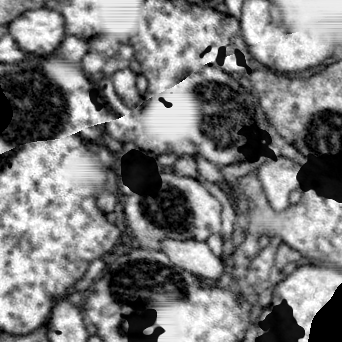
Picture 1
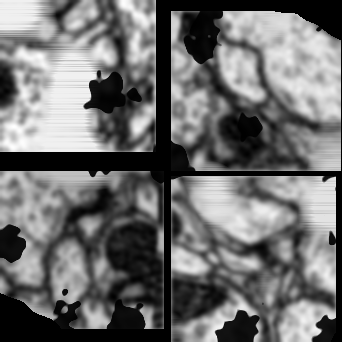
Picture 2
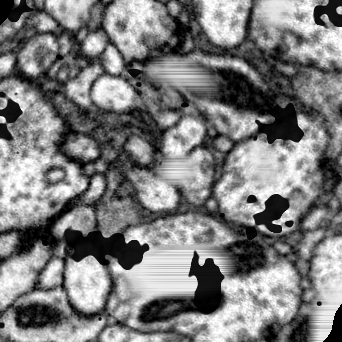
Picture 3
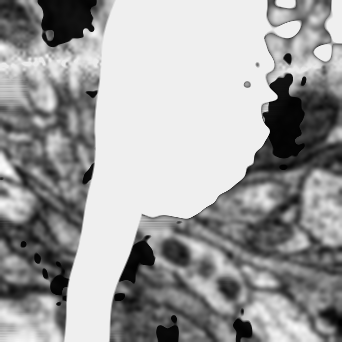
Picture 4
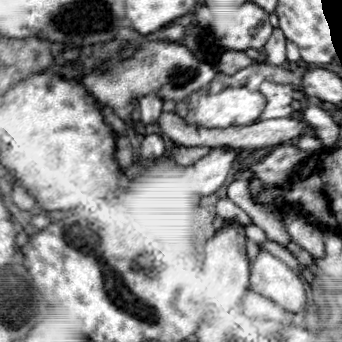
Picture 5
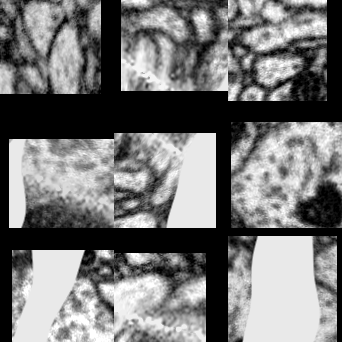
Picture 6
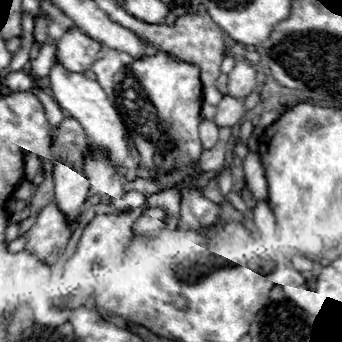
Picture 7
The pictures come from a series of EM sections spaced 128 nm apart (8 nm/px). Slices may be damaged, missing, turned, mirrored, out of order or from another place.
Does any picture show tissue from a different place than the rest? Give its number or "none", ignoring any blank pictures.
4

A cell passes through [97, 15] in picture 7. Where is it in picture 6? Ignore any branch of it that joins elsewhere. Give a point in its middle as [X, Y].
[123, 174]

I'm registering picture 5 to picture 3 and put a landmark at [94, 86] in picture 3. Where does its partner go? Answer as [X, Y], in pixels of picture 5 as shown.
[259, 104]

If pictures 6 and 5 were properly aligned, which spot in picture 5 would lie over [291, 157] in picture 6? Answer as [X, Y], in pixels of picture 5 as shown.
[157, 310]

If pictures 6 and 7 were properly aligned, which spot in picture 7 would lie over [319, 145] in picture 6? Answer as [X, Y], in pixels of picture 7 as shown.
[150, 314]

